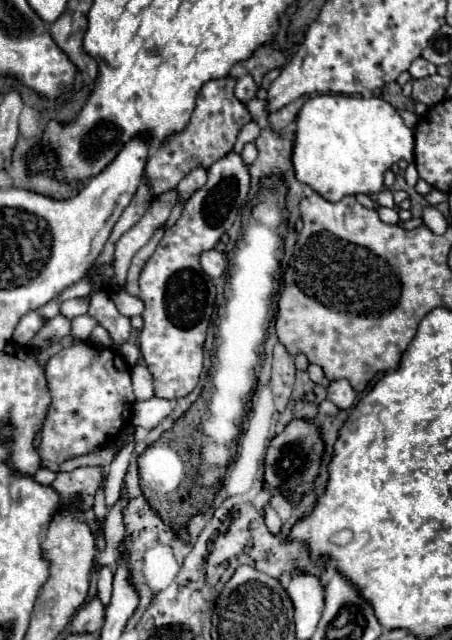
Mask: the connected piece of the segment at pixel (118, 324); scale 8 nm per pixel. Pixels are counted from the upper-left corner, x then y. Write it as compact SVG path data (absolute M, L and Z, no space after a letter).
M96 292L96 296L92 296L88 314L94 316L94 318L100 322L100 326L104 326L104 328L110 332L110 336L112 336L112 340L114 340L114 348L120 348L122 342L128 340L130 330L132 330L130 318L122 316L122 314L116 310L116 306L114 306L114 302L110 300L108 292Z

